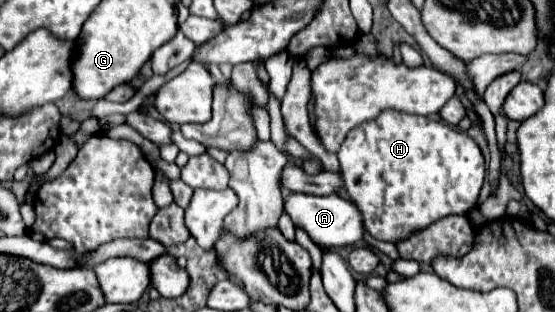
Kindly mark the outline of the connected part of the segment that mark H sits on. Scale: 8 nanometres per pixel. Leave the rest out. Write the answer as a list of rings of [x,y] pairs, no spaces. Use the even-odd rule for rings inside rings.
[[[383,111],[377,119],[365,121],[363,125],[347,133],[343,145],[337,151],[345,189],[363,213],[365,229],[371,237],[381,241],[397,243],[415,229],[423,229],[445,215],[465,215],[477,205],[477,197],[483,185],[485,167],[483,155],[477,143],[463,131],[455,131],[445,123],[431,121],[421,115],[407,115],[395,111]]]

